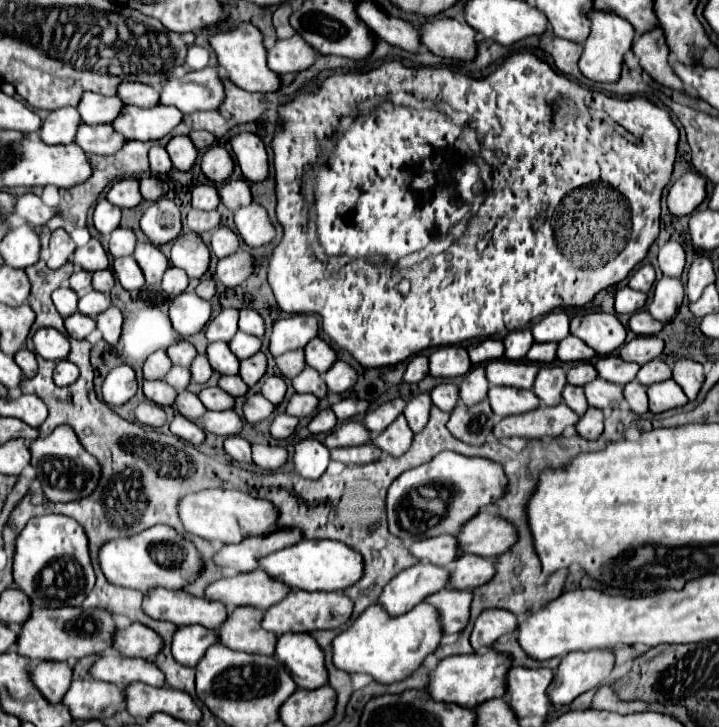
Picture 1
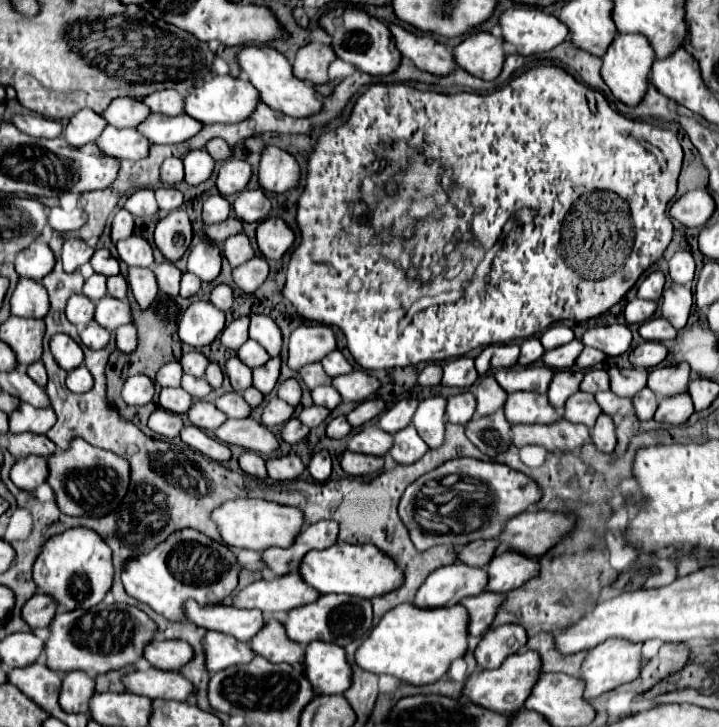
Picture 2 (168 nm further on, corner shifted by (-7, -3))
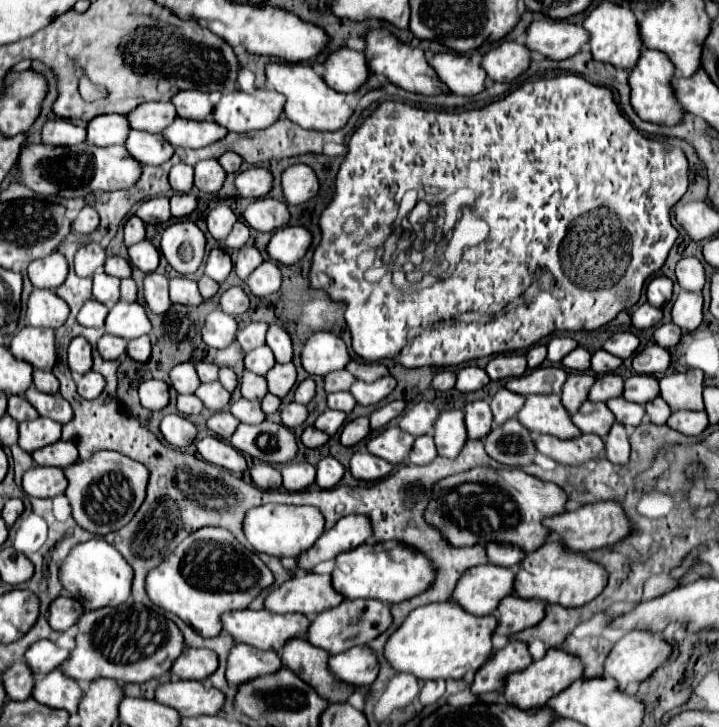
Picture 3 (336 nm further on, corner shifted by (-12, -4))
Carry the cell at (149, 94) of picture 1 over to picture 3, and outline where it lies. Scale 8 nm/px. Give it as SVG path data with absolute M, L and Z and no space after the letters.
M184 90L178 92L172 102L176 104L178 116L180 118L188 118L188 120L206 120L210 118L214 104L210 102L206 92L200 90Z

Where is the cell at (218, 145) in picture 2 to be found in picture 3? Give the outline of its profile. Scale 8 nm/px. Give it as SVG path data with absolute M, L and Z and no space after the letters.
M228 152L228 154L220 156L218 162L222 164L222 168L224 168L228 174L236 174L236 172L242 168L242 164L244 164L244 160L242 160L238 154L234 154L234 152Z

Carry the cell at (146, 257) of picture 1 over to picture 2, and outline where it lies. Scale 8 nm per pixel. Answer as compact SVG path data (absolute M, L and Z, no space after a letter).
M161 261L153 265L153 273L157 277L157 285L163 293L167 295L177 295L179 293L179 279L181 279L181 271L171 263L171 261Z

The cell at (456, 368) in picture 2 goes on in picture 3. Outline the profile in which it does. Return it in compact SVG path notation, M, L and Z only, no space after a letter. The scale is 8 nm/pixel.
M468 366L468 368L462 368L462 370L458 372L456 388L458 388L460 392L474 392L474 390L484 388L488 382L490 382L490 378L488 378L488 374L486 374L482 368Z

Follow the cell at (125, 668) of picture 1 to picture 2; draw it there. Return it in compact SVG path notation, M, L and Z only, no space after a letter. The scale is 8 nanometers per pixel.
M147 669L147 671L131 671L121 677L121 683L127 691L135 695L145 695L149 699L175 699L187 701L195 689L183 675L177 671L161 671L161 669Z

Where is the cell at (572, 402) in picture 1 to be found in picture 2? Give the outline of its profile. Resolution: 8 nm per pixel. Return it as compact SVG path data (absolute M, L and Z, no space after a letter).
M577 391L565 403L565 417L571 423L583 423L589 429L595 425L595 419L599 413L601 413L601 407L595 403L595 397L591 393Z

